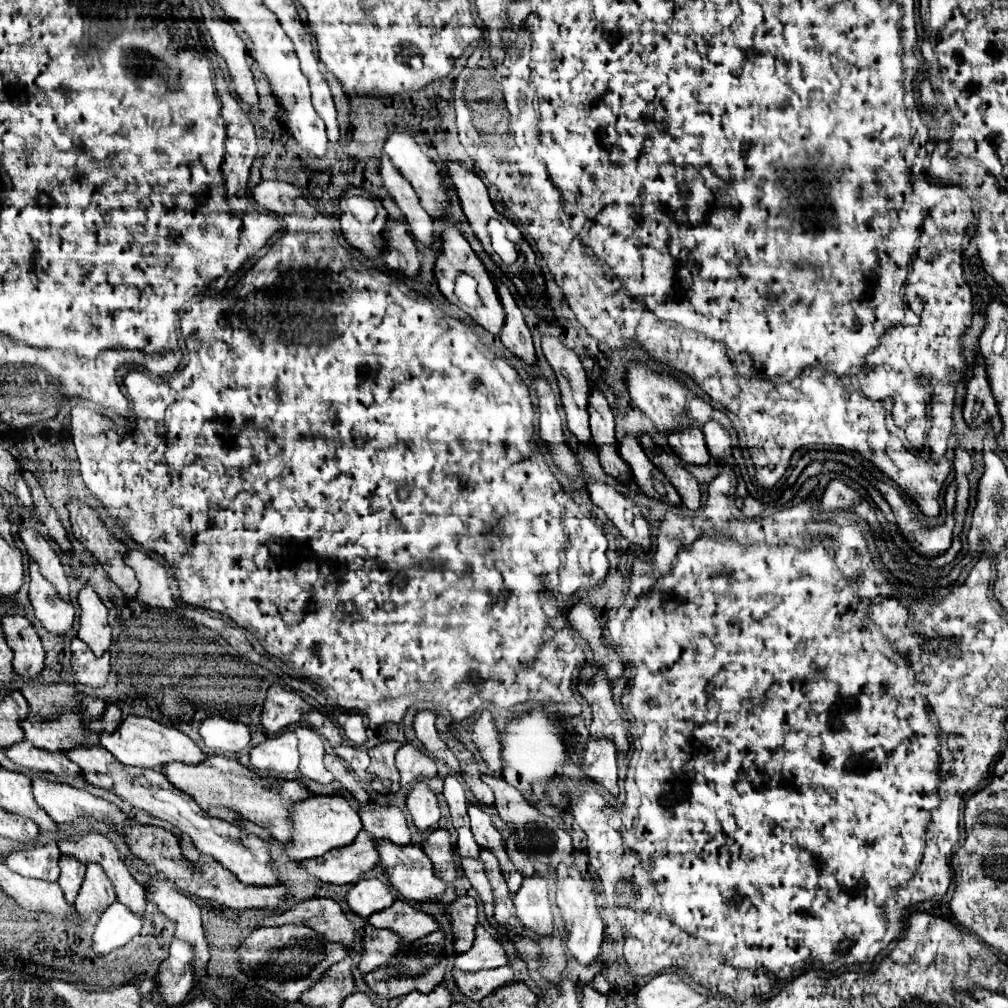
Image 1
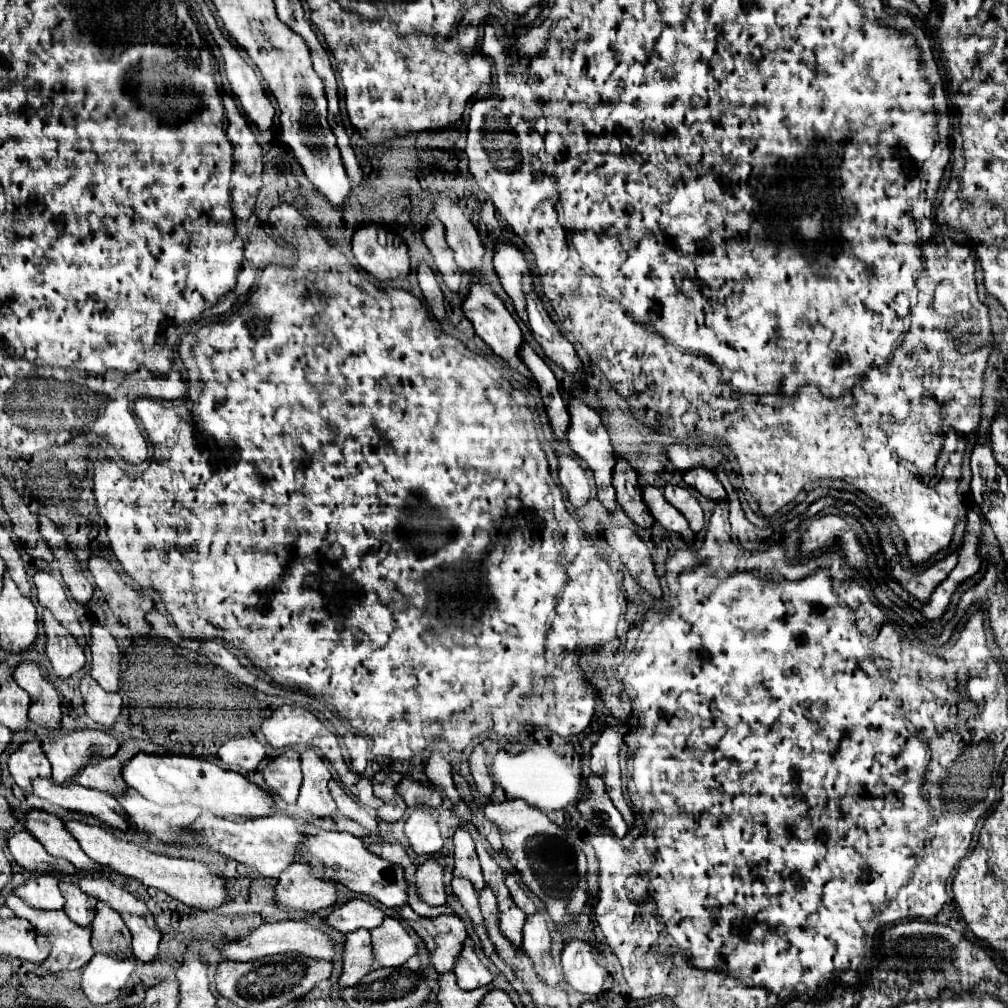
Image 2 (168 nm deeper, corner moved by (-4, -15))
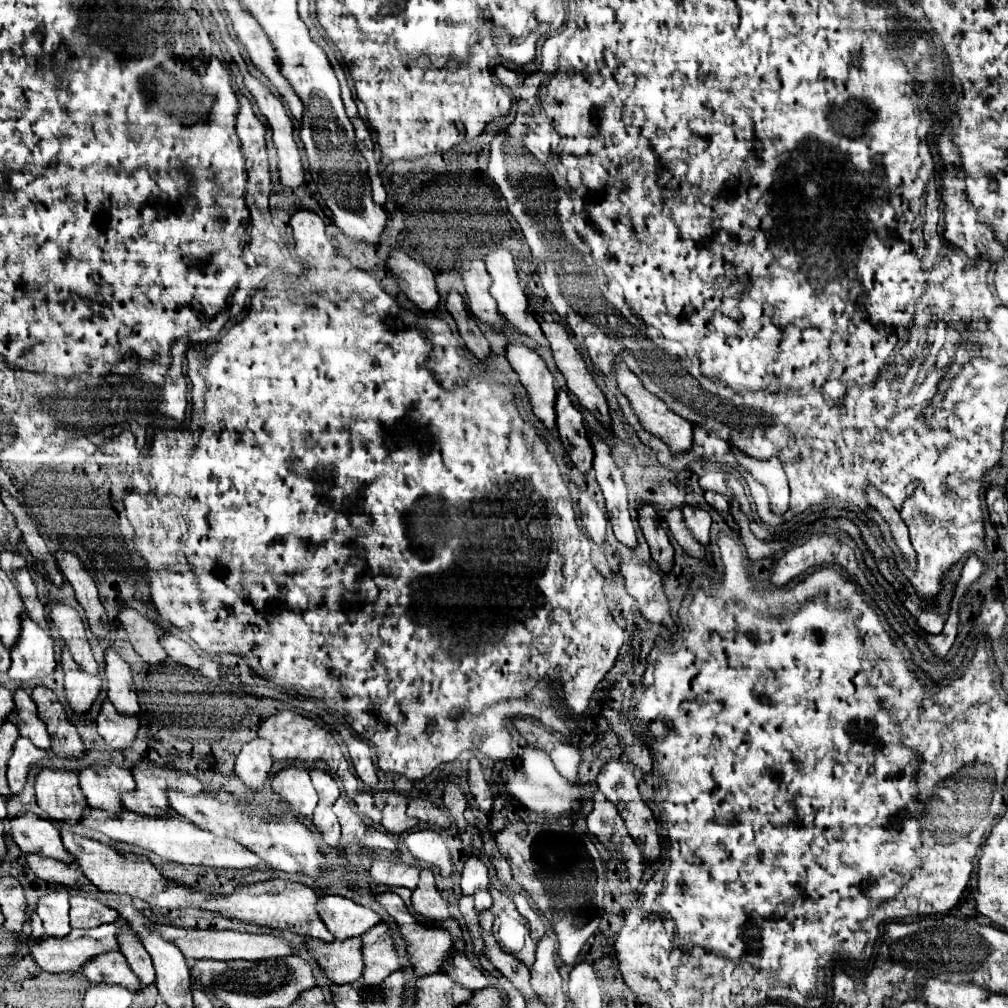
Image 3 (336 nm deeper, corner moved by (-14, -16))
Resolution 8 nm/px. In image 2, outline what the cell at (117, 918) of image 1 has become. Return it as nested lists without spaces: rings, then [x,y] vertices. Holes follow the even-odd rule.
[[[97,953],[83,969],[81,991],[93,1005],[111,1003],[119,997],[135,965],[135,959],[115,959],[111,955]]]

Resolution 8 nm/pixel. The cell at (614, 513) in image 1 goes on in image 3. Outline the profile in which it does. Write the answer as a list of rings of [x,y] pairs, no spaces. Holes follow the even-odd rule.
[[[635,560],[621,562],[621,574],[625,578],[627,592],[639,602],[641,614],[651,620],[675,628],[675,622],[669,612],[669,602],[663,592],[661,576],[651,568],[651,564],[641,564]]]

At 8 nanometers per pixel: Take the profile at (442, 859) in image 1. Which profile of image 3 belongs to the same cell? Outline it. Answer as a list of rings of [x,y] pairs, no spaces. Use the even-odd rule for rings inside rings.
[[[421,870],[421,880],[419,880],[419,886],[413,890],[411,902],[413,902],[413,908],[429,920],[447,920],[449,918],[449,908],[435,886],[433,870]]]

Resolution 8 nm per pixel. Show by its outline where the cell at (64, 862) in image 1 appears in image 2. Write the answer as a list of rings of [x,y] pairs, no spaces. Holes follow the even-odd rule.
[[[61,881],[59,889],[61,889],[63,897],[65,897],[65,913],[67,913],[67,917],[73,923],[81,925],[81,927],[89,927],[91,921],[93,921],[93,915],[95,915],[97,899],[85,895],[75,883]]]

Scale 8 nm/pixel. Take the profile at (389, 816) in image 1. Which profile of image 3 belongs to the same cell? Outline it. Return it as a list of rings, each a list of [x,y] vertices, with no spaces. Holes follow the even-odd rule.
[[[375,858],[373,866],[371,866],[371,878],[375,884],[405,886],[405,888],[413,890],[419,882],[419,868],[403,864],[403,862]]]

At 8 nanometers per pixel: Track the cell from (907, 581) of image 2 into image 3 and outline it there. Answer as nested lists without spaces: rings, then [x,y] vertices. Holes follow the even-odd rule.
[[[943,612],[941,614],[921,614],[921,618],[919,618],[919,626],[925,632],[931,632],[931,634],[941,632],[943,624],[945,624],[945,614]]]

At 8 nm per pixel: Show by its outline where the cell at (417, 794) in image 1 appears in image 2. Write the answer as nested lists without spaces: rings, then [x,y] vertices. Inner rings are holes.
[[[421,811],[421,815],[411,815],[405,821],[405,835],[409,839],[409,847],[415,855],[437,855],[443,847],[443,839],[439,833],[439,825],[429,811]]]

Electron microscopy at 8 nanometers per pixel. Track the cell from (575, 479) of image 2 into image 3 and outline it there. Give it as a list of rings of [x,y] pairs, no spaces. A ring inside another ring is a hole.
[[[581,492],[579,510],[581,510],[581,522],[583,522],[585,530],[587,530],[587,534],[591,536],[591,540],[595,544],[601,546],[605,542],[607,518],[605,518],[603,510],[597,506],[597,502],[593,500],[593,496],[589,492]]]

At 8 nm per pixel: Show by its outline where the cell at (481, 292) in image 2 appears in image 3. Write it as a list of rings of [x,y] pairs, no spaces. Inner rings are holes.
[[[511,340],[505,348],[505,356],[511,364],[511,368],[519,374],[519,380],[521,384],[527,388],[527,394],[531,398],[531,404],[533,404],[533,412],[535,416],[551,430],[555,428],[555,386],[553,386],[553,374],[549,372],[545,360],[531,348],[527,348],[523,342],[517,342],[517,340]]]

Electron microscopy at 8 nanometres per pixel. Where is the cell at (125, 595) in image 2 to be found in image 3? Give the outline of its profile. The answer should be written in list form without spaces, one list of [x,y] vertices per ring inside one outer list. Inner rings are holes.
[[[121,604],[117,618],[119,618],[121,626],[125,628],[127,638],[131,640],[135,652],[143,658],[145,664],[157,666],[167,660],[167,652],[163,650],[163,646],[159,642],[163,630],[157,624],[153,624],[149,618],[139,614],[129,604]]]

